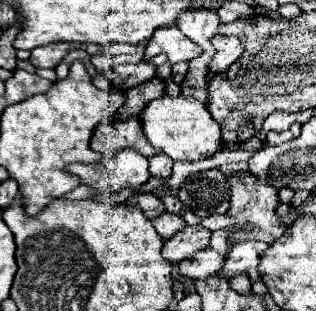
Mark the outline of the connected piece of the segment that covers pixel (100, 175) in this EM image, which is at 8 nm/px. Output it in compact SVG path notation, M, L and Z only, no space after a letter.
M121 150L119 154L105 158L97 164L69 164L65 172L77 176L81 184L101 192L115 194L123 188L137 190L149 180L147 158L135 150Z

